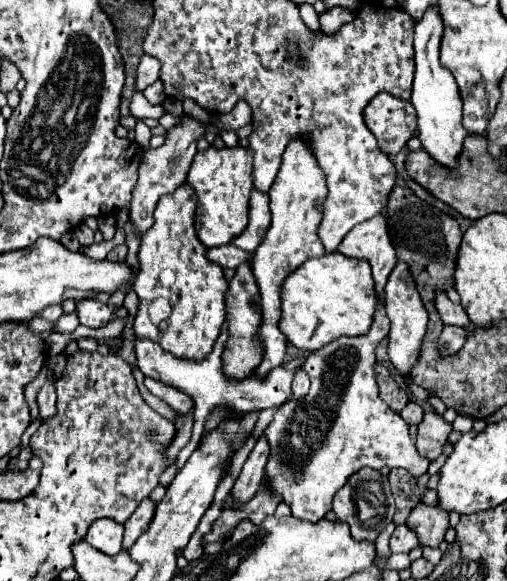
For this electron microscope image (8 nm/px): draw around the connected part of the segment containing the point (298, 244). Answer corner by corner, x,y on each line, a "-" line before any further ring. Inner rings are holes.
295,138
291,140
291,144
287,144
279,174
269,190
269,198
271,198
271,214
273,214
271,226
263,242
257,246
251,262
261,294
263,322
259,326
259,336
265,346
263,362
255,370
255,376
265,376
271,368
281,366
285,358
287,340
279,330
279,318
281,318
279,288
283,280
293,270
297,270
305,260
325,254
325,248
317,236
317,228
323,220
323,200
327,198
327,182
325,182
325,172
319,168
319,162
315,160
315,154
311,152
307,140

